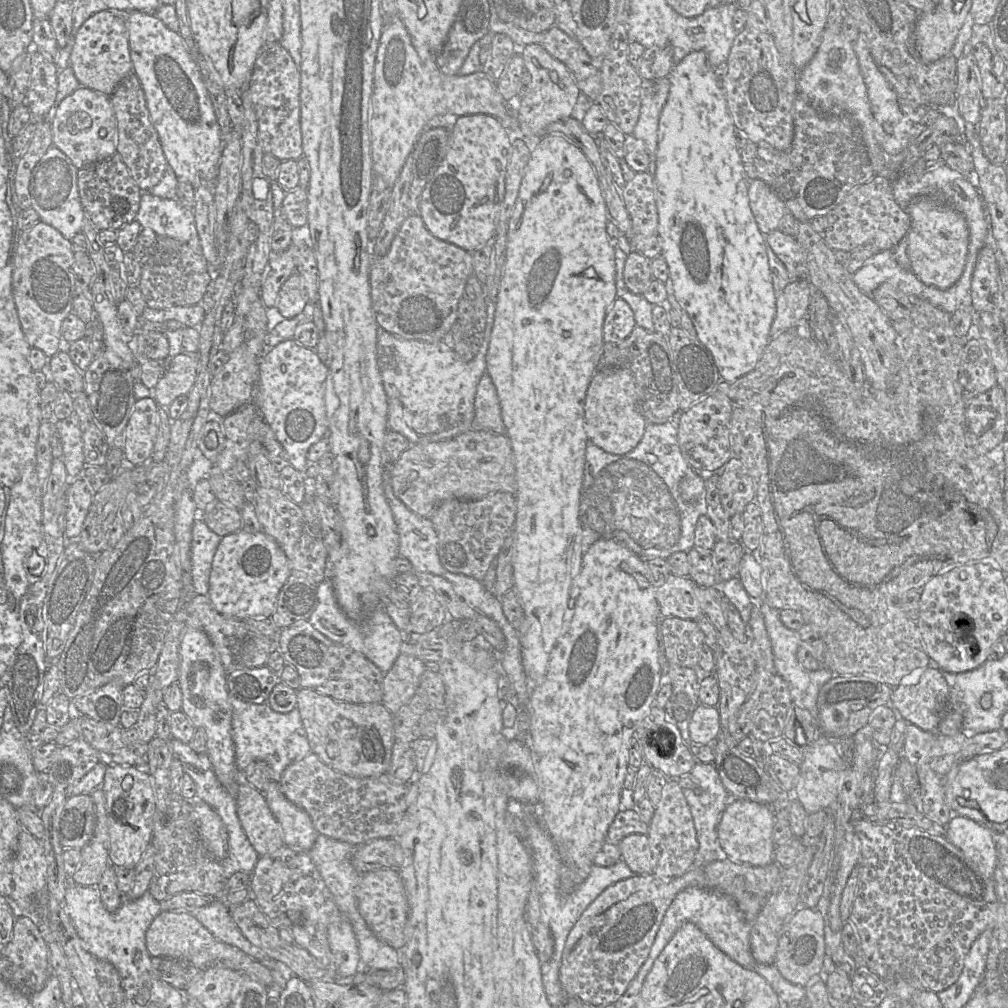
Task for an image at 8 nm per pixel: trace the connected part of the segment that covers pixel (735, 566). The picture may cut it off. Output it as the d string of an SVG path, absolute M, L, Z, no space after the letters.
M729 539L715 543L711 555L717 576L722 583L738 576L740 563L746 552L741 541Z

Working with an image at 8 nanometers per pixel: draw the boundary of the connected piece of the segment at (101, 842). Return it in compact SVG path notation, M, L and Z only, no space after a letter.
M98 787L91 795L95 805L96 827L91 840L82 849L80 868L70 878L70 883L82 886L98 885L110 865L105 794Z

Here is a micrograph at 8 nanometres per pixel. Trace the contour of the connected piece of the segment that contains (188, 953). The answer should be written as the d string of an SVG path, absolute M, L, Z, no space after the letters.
M162 911L146 933L146 945L152 956L184 960L202 969L211 966L226 967L240 972L268 988L276 987L276 978L268 967L252 959L238 948L217 940L192 913Z

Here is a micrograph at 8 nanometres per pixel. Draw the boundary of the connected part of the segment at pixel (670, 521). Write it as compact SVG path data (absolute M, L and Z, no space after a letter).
M679 409L663 424L647 423L638 445L625 455L605 452L594 443L588 442L579 511L583 554L600 538L618 540L644 560L667 559L673 553L687 552L694 547L696 524L702 515L706 515L707 508L706 499L690 504L680 494L682 478L693 471L684 459L678 442L682 413Z

